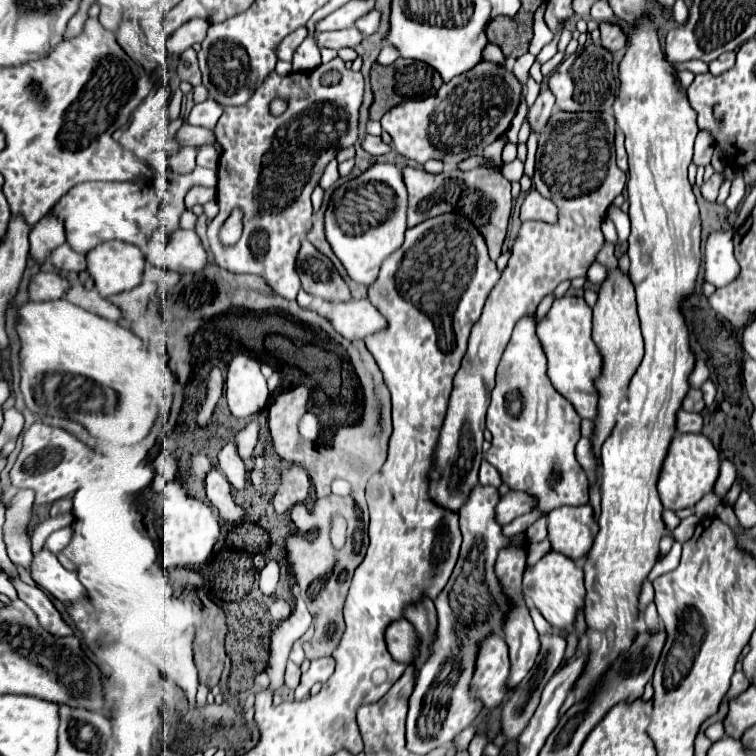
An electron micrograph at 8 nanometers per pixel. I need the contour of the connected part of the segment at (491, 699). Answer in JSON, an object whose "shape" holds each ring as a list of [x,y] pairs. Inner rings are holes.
{"shape":[[[500,634],[486,636],[480,642],[480,652],[476,654],[476,668],[472,678],[472,698],[480,700],[486,710],[502,706],[510,694],[506,688],[508,670],[510,658],[504,638]]]}

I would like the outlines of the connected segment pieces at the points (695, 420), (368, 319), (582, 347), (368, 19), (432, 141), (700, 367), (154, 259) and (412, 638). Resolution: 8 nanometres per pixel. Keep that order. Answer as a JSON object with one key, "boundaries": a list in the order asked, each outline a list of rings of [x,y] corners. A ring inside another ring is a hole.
{"boundaries":[[[[680,410],[676,414],[676,432],[700,432],[702,430],[702,416]]],[[[300,290],[296,302],[300,308],[312,310],[318,316],[326,318],[332,328],[346,340],[362,340],[364,336],[386,328],[384,316],[368,300],[348,300],[332,304]]],[[[562,296],[536,324],[536,334],[540,338],[540,344],[544,346],[544,354],[548,360],[548,380],[552,382],[552,386],[560,392],[560,396],[576,406],[580,418],[594,420],[598,404],[594,380],[600,376],[602,360],[590,336],[590,316],[592,308],[582,296]]],[[[372,10],[372,12],[364,14],[360,20],[356,20],[354,26],[356,26],[364,36],[368,36],[368,34],[372,34],[372,32],[378,28],[378,22],[380,22],[380,14],[378,14],[376,10]]],[[[480,60],[480,64],[464,72],[464,76],[456,76],[448,84],[442,84],[440,96],[404,102],[392,108],[384,116],[382,128],[392,136],[398,154],[408,154],[408,158],[418,164],[430,158],[458,164],[468,156],[480,154],[486,142],[492,144],[510,128],[520,100],[522,86],[512,70],[504,64]]],[[[696,356],[696,364],[694,364],[694,368],[692,368],[692,376],[688,376],[690,388],[700,388],[700,386],[708,380],[708,374],[710,374],[710,372],[708,372],[704,360],[700,360],[700,358]]],[[[156,228],[156,234],[146,244],[146,260],[164,270],[174,270],[178,274],[196,272],[206,264],[206,250],[194,230],[178,228],[172,234],[164,234]]],[[[404,618],[394,620],[386,628],[384,638],[386,638],[388,652],[392,654],[392,658],[396,662],[402,662],[402,664],[412,662],[412,658],[416,656],[418,638],[416,638],[416,632],[414,632],[414,628],[412,628],[412,624],[408,620],[404,620]]]]}

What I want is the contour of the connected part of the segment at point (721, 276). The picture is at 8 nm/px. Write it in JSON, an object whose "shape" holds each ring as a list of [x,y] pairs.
{"shape":[[[710,232],[704,246],[704,282],[726,286],[738,276],[738,270],[732,252],[732,232]]]}

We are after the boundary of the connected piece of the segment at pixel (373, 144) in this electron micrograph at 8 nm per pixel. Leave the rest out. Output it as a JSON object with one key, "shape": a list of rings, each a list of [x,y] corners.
{"shape":[[[366,136],[366,138],[360,142],[360,146],[362,146],[368,154],[372,154],[372,156],[382,156],[382,154],[390,152],[390,146],[386,146],[378,136]]]}

